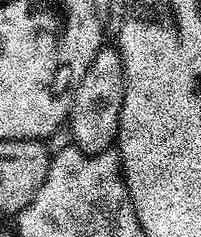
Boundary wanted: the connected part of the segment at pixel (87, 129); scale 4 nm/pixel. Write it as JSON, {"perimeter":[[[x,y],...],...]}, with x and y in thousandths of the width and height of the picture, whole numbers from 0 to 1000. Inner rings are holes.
{"perimeter":[[[502,194],[468,257],[448,257],[448,291],[428,291],[428,325],[408,325],[408,359],[388,359],[358,414],[358,456],[328,523],[368,561],[368,616],[433,654],[562,633],[597,540],[617,422],[617,278],[592,211],[572,194],[537,194]]]}

